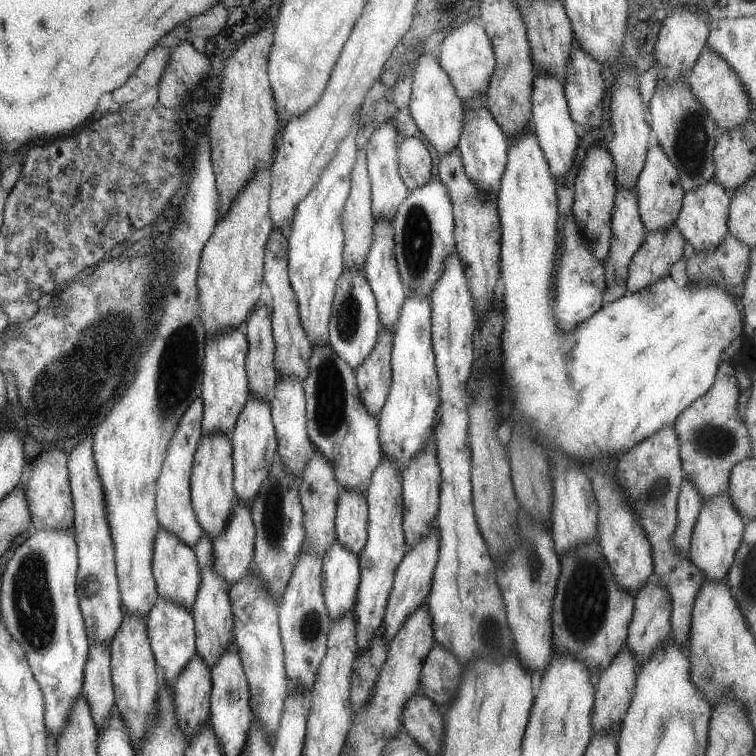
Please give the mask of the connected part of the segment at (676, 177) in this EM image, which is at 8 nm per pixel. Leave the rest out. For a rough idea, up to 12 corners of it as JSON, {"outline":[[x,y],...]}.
{"outline":[[658,142],[637,178],[646,232],[675,225],[686,192]]}

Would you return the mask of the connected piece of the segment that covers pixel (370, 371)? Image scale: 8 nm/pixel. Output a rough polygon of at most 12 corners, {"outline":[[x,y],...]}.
{"outline":[[381,329],[356,372],[366,410],[379,415],[391,388],[392,330]]}

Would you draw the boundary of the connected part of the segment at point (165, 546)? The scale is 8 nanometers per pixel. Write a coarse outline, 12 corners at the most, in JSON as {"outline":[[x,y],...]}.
{"outline":[[159,526],[158,594],[192,610],[200,588],[194,549]]}

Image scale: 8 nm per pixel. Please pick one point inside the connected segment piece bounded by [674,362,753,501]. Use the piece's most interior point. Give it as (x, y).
(713, 438)

